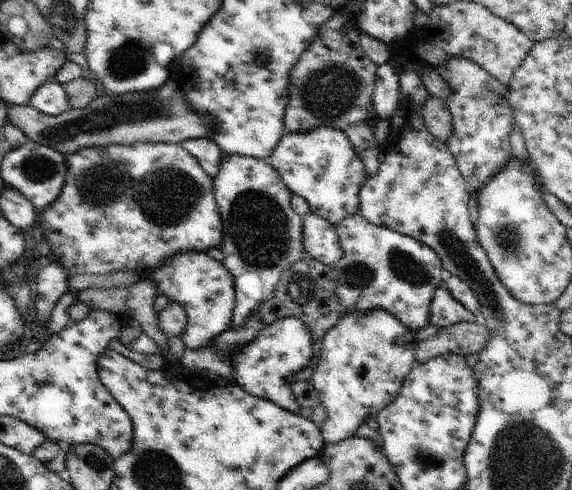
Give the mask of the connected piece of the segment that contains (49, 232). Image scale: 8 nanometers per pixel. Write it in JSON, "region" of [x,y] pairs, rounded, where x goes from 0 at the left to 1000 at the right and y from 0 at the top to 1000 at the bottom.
{"region":[[[236,290],[236,294],[194,294],[194,298],[173,298],[173,302],[145,302],[131,314],[115,318],[117,355],[114,376],[107,384],[107,396],[96,412],[89,412],[86,427],[72,439],[68,459],[73,465],[75,484],[86,498],[86,527],[107,539],[122,561],[129,559],[194,559],[194,555],[233,555],[243,571],[264,567],[274,547],[285,543],[288,531],[299,531],[313,514],[365,514],[367,506],[386,506],[390,498],[390,457],[383,420],[374,404],[372,365],[355,347],[339,318],[334,318],[323,302],[311,292],[288,290]]]}

